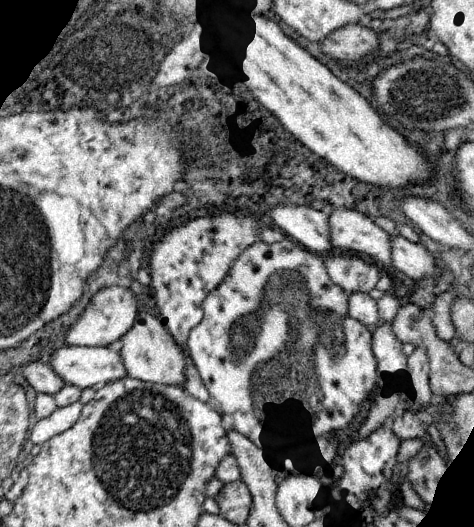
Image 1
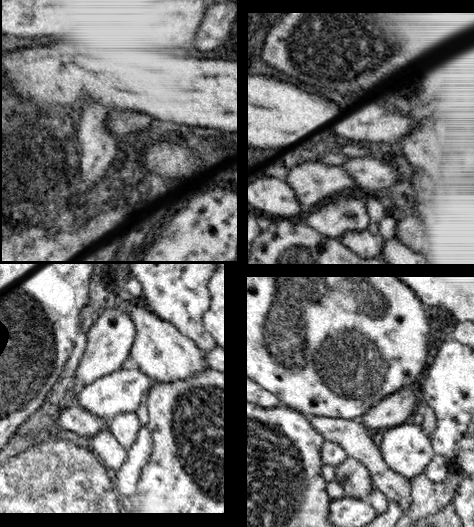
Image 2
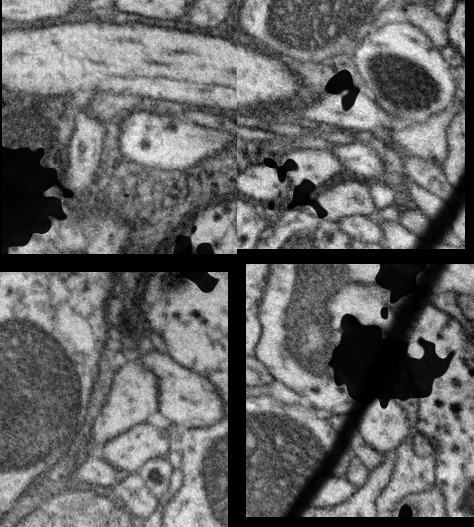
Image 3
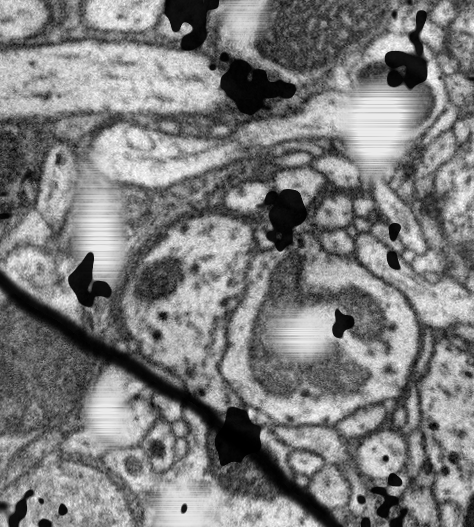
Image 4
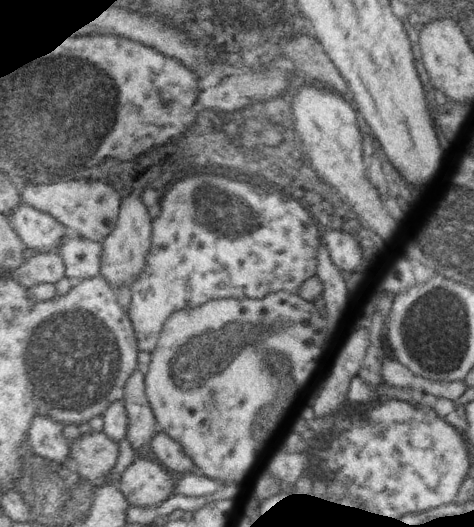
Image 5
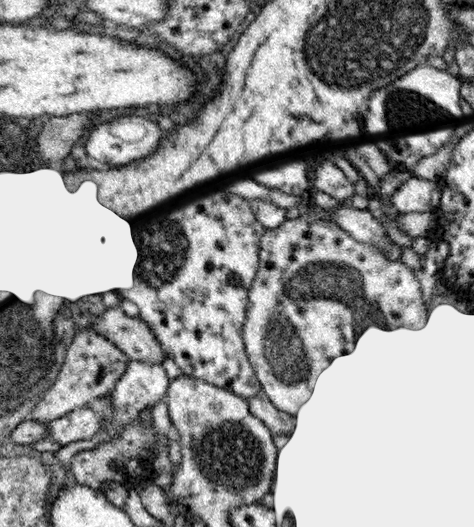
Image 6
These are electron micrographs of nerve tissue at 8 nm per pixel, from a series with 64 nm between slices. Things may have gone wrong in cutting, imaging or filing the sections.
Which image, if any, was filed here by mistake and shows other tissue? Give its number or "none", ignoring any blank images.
none

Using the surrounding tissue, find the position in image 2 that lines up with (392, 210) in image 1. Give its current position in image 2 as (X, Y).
(345, 141)

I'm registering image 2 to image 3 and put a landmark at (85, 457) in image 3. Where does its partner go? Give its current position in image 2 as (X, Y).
(58, 408)

